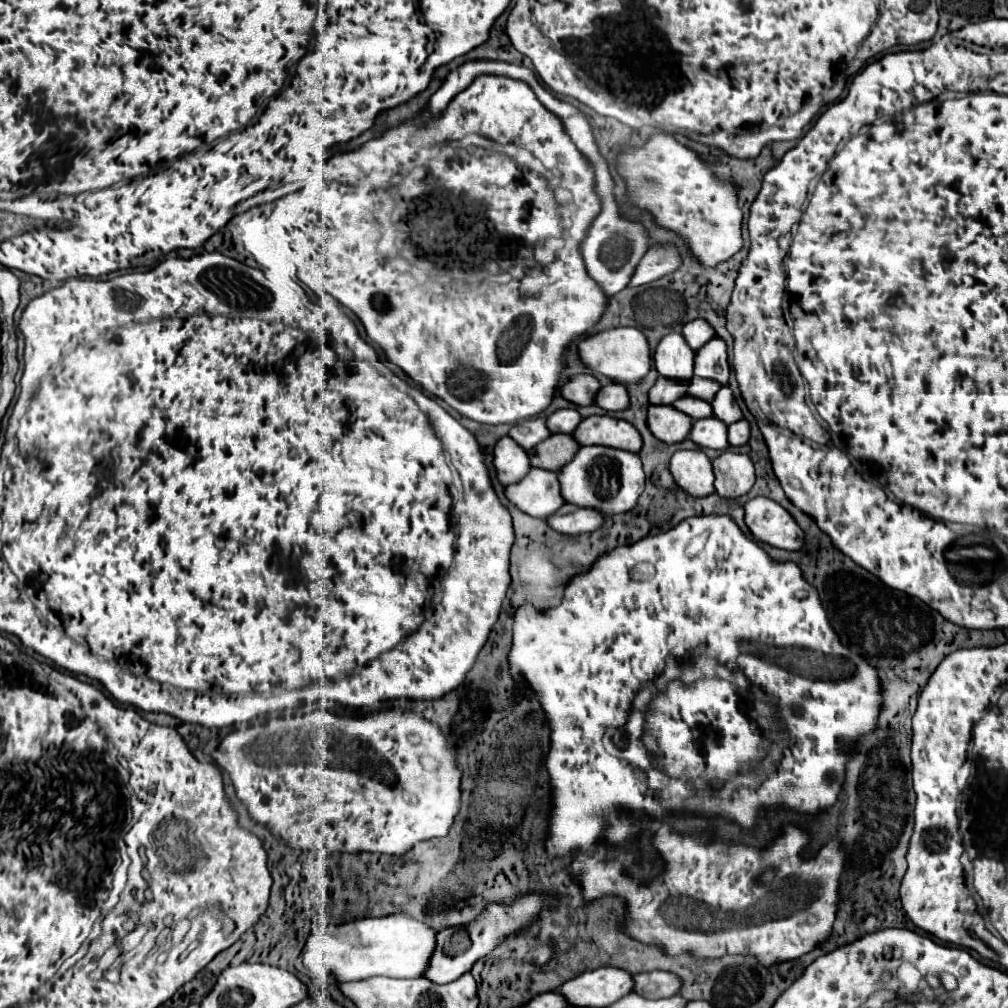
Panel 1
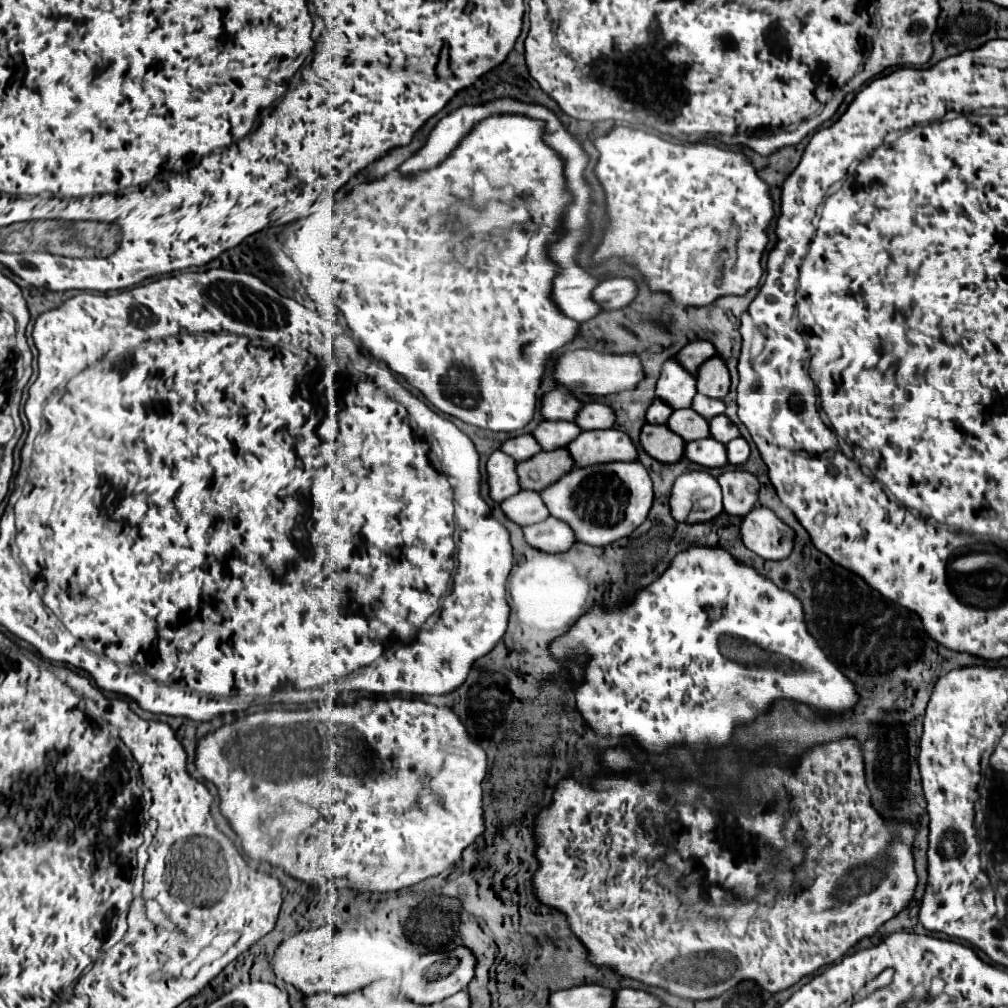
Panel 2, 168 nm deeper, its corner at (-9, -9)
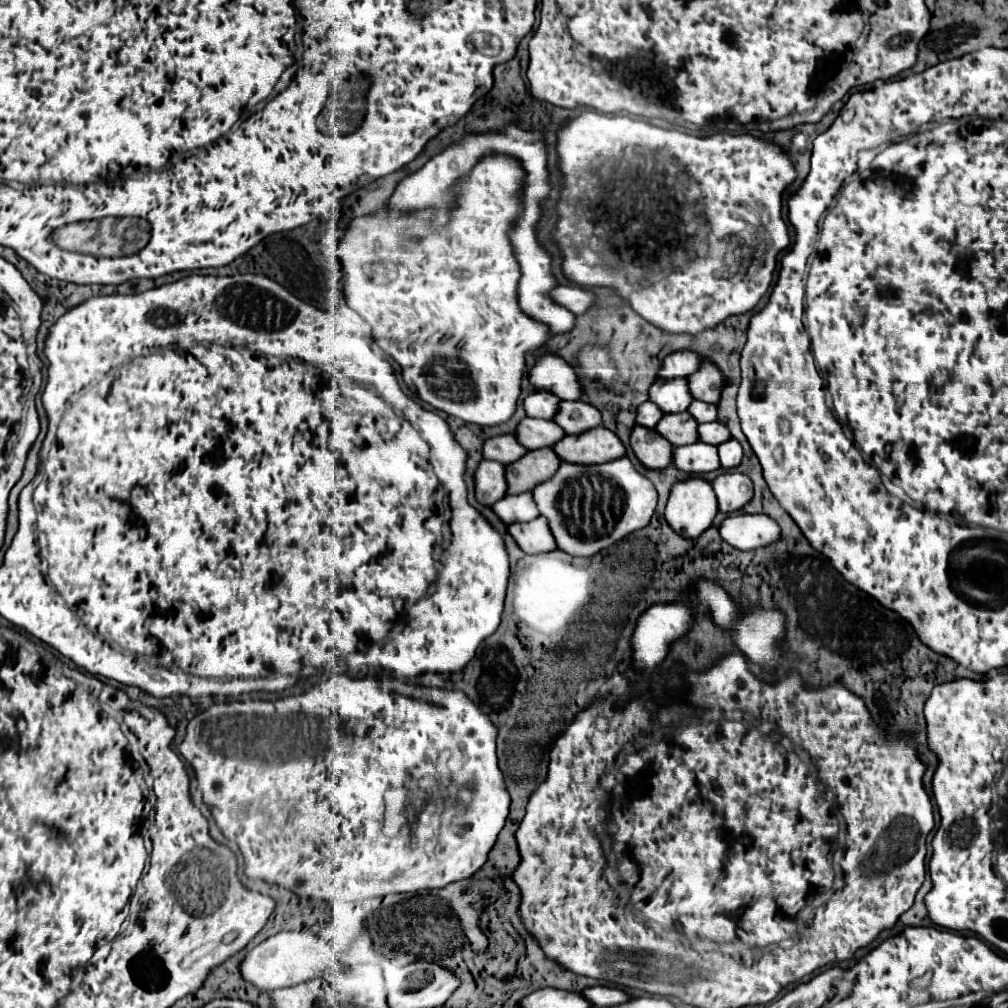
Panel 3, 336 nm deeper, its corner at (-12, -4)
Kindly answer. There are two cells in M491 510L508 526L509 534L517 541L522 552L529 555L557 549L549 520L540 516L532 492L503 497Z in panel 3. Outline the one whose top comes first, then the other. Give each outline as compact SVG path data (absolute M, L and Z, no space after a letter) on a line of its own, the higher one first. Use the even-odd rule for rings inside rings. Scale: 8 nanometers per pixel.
M532 492L520 493L518 495L507 494L506 497L494 503L491 510L507 526L517 522L533 521L533 519L537 519L540 516L540 510L535 499L533 499Z
M539 516L533 521L508 525L509 534L517 541L522 552L529 555L545 553L557 549L549 520Z

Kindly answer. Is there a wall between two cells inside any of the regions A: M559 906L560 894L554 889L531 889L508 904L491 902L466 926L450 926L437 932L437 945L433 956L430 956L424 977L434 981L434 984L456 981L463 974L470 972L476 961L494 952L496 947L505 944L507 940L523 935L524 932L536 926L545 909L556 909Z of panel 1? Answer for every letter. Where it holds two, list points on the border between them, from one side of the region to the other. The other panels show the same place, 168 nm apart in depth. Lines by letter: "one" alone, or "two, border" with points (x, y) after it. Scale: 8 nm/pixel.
A: one

